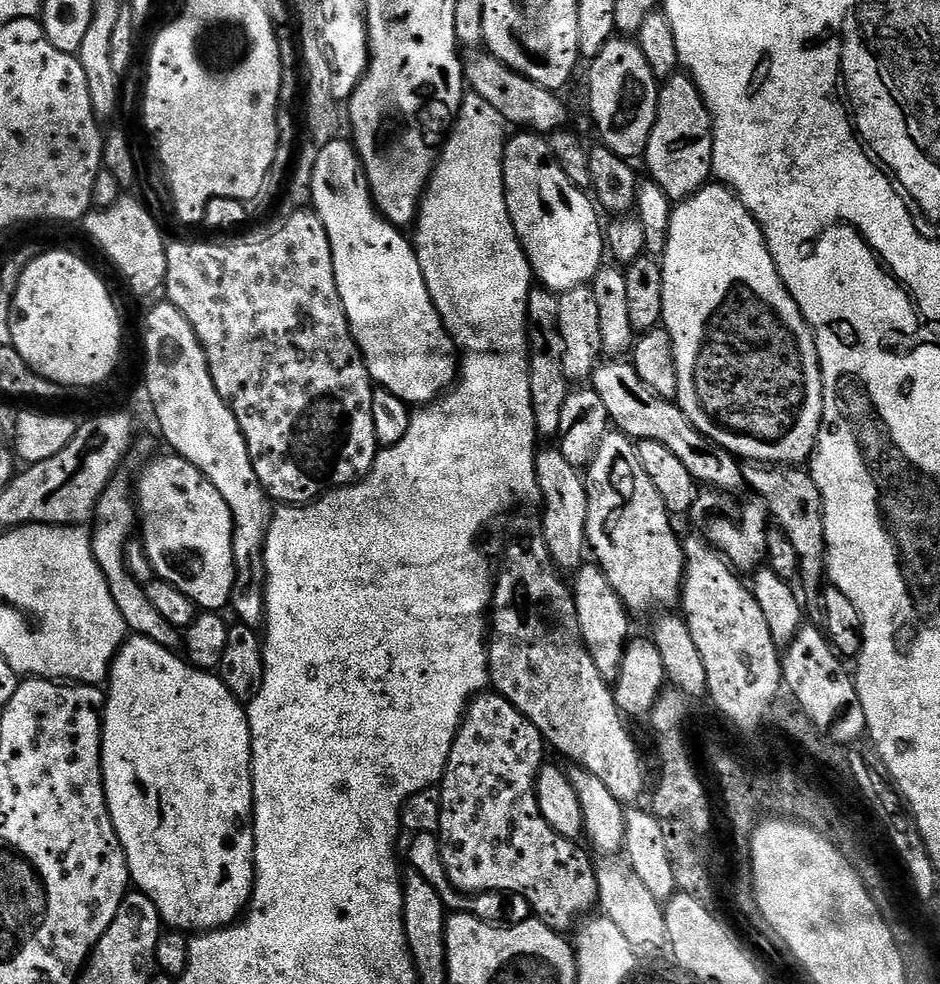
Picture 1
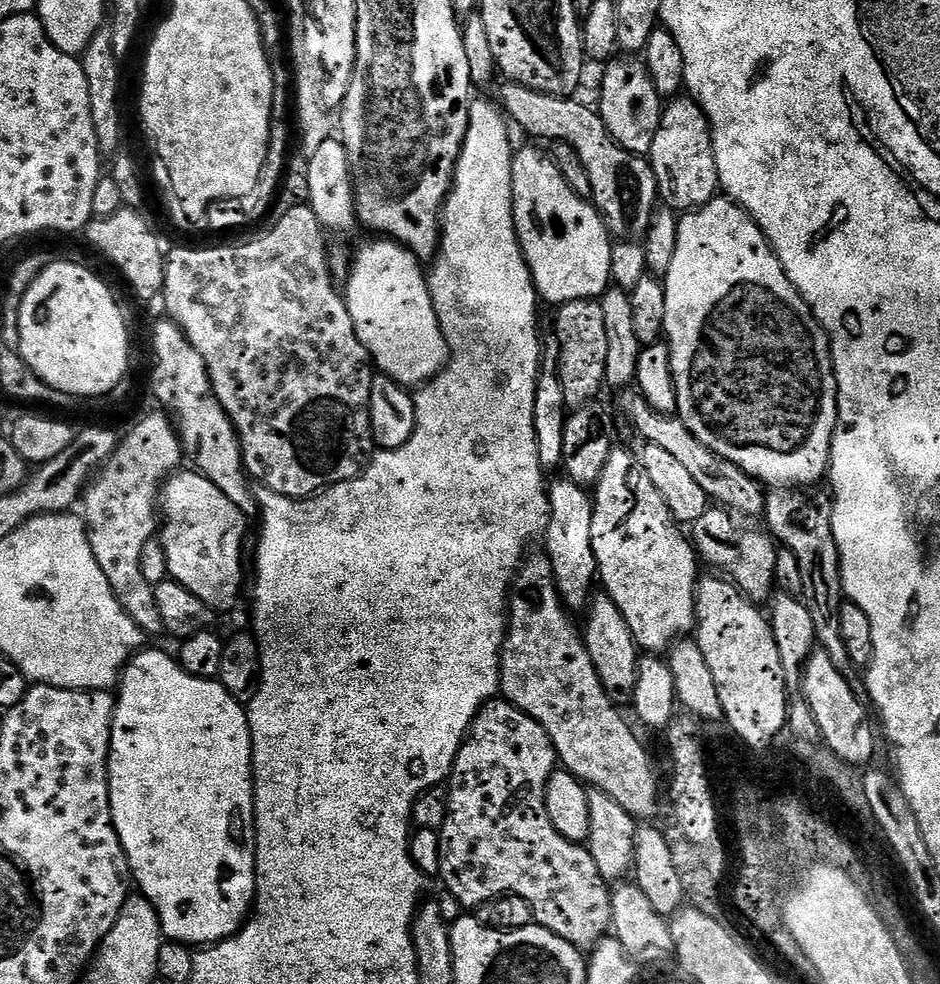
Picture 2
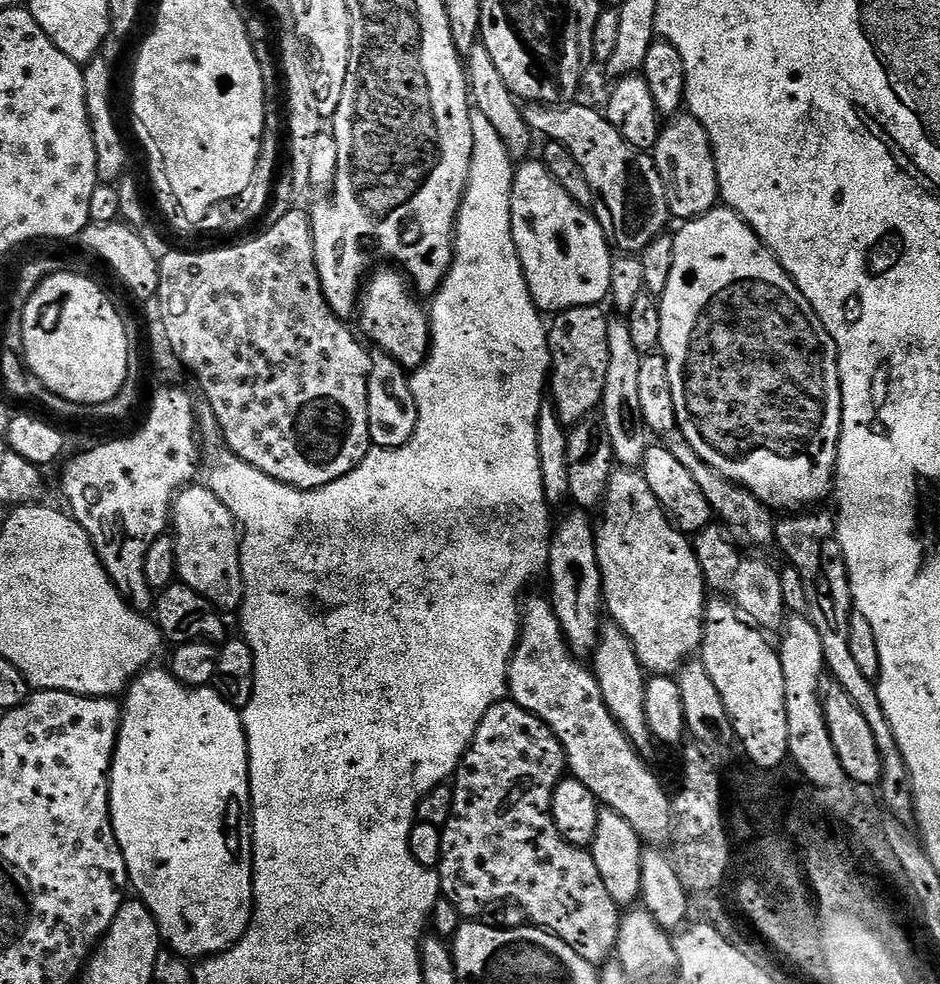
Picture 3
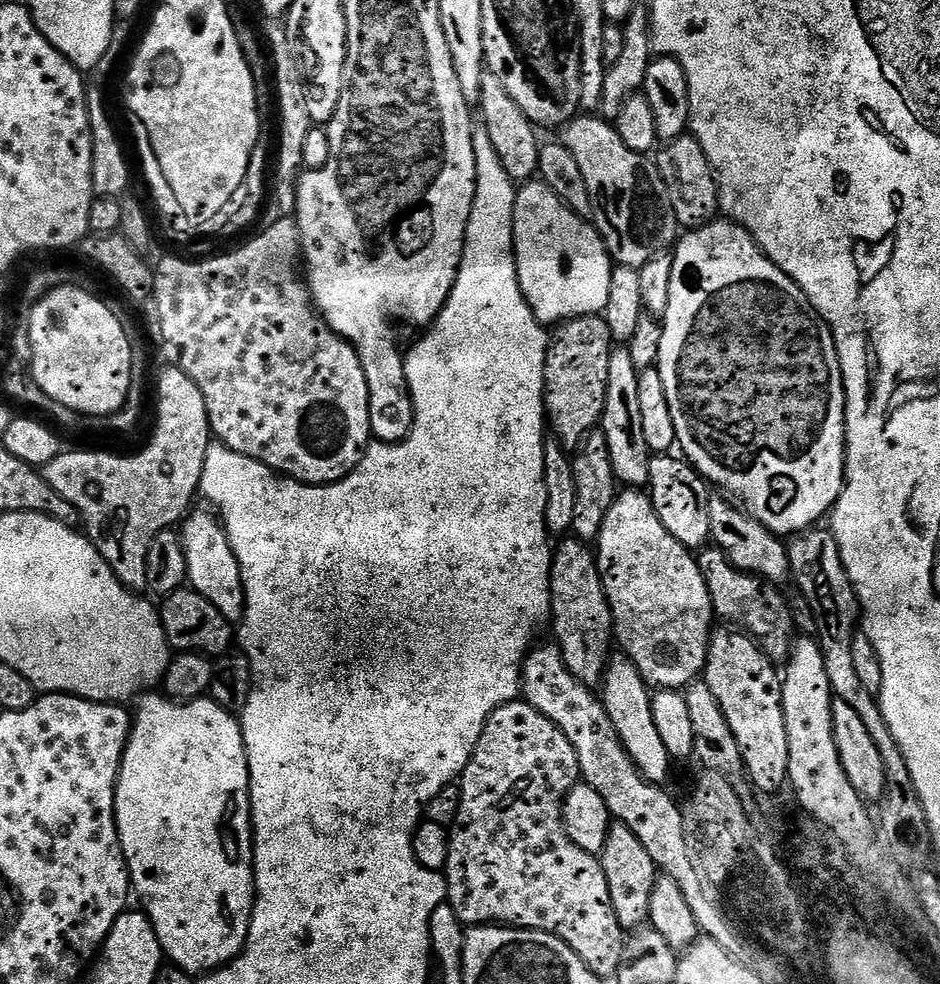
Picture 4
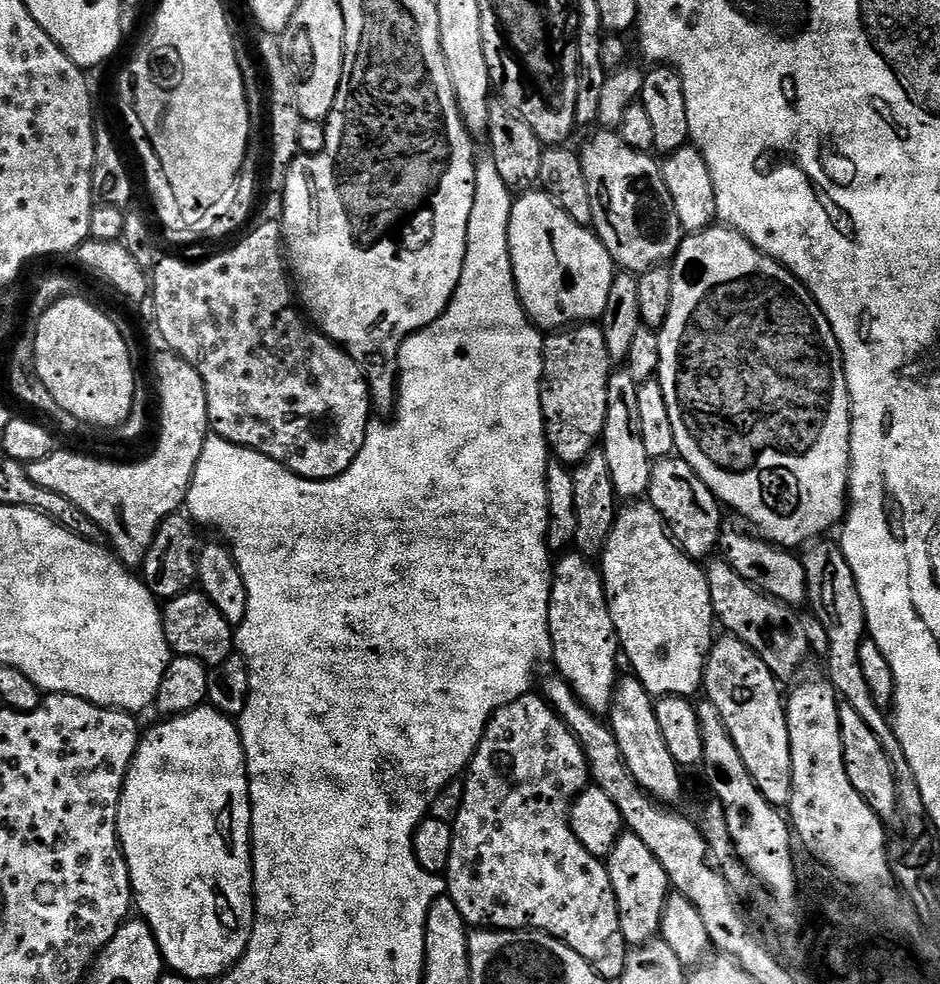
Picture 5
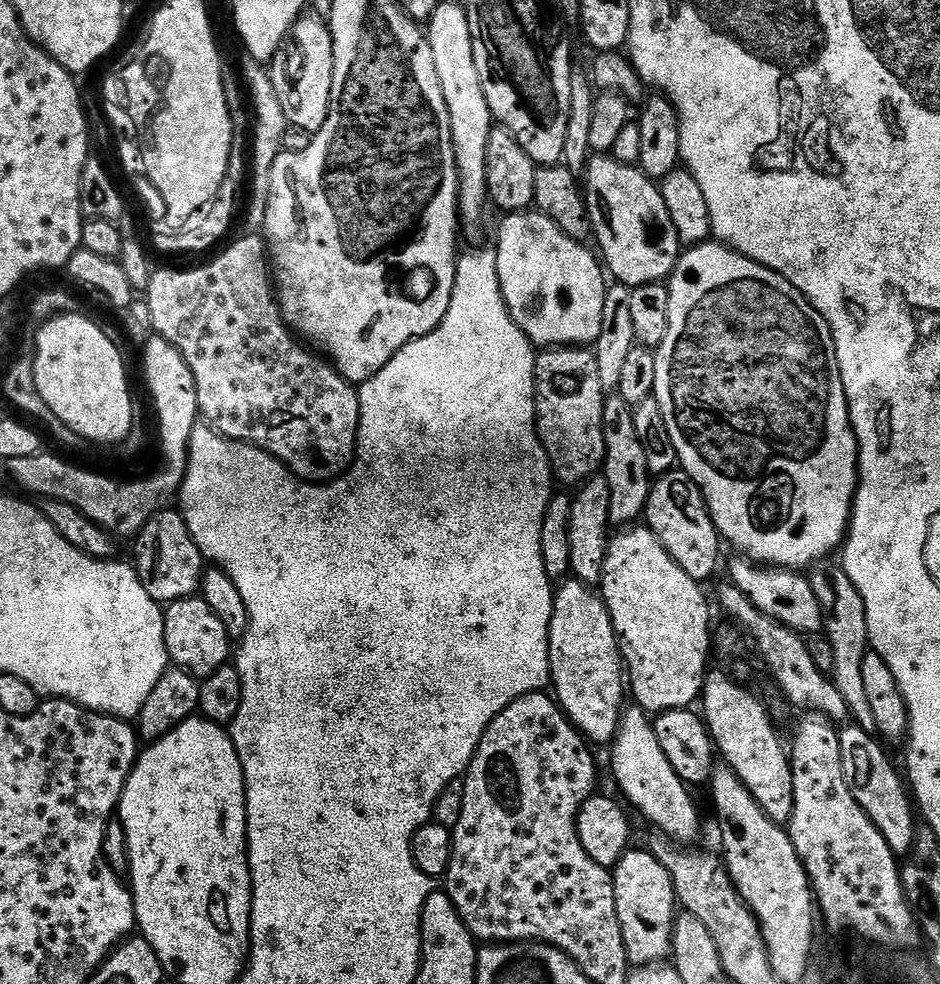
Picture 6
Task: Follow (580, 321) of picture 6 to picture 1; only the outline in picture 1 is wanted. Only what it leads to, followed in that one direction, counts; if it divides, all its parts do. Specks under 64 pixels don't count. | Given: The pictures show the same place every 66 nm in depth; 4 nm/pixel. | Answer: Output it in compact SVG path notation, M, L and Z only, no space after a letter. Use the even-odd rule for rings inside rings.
M531 130L517 133L504 145L504 193L528 265L535 279L557 294L591 285L606 258L606 232L602 224L600 228L597 205L585 189L566 178L543 135Z

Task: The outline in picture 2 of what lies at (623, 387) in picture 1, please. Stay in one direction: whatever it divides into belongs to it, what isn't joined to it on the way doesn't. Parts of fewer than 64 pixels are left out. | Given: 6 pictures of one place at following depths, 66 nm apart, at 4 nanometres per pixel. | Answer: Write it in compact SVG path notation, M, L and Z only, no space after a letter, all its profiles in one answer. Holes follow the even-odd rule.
M639 394L633 396L633 400L628 404L628 416L632 419L633 426L640 431L641 441L662 446L662 450L669 452L694 477L694 482L698 482L698 486L706 490L709 501L741 517L742 515L763 517L766 499L765 485L755 480L750 474L746 474L738 466L734 466L734 462L714 454L714 450L710 450L698 438L694 438L694 434L690 434L690 430L675 415L655 412L644 401L643 396Z

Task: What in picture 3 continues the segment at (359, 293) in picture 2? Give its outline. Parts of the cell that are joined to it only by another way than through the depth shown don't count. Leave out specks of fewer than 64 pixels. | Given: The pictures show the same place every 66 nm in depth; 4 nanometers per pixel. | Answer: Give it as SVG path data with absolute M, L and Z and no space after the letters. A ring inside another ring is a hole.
M384 266L381 272L373 271L370 279L363 285L362 299L358 304L358 317L364 327L363 335L376 343L375 347L392 356L406 370L415 370L424 363L432 343L430 316L415 300L409 281L399 271ZM389 268L389 269L388 269ZM396 271L396 272L391 272ZM376 272L376 273L375 273ZM369 283L369 284L368 284ZM409 288L409 289L408 289ZM413 296L413 297L412 297Z

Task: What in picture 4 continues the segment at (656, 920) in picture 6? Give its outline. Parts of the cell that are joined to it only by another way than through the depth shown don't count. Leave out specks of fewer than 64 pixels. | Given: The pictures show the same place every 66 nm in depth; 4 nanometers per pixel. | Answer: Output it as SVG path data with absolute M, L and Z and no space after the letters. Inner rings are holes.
M613 823L608 832L604 849L598 854L602 870L606 874L606 886L610 886L610 902L614 902L614 914L626 930L635 930L647 921L650 910L650 894L656 885L658 869L646 854L646 846L634 838L625 824Z

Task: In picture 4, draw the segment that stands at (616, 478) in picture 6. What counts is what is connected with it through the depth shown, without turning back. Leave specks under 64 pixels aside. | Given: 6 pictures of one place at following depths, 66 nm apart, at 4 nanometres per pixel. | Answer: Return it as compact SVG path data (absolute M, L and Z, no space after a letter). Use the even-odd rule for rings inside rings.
M626 346L613 347L610 354L610 378L606 382L606 402L602 417L602 431L606 434L606 446L610 446L610 462L614 466L617 481L624 486L644 486L648 483L653 453L646 446L642 431L640 403L638 403L638 374L630 350Z

